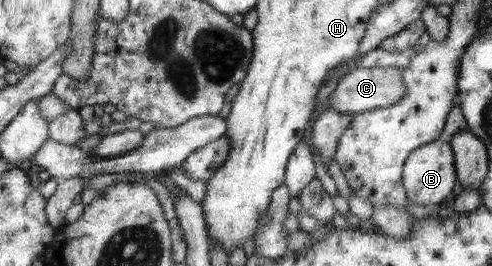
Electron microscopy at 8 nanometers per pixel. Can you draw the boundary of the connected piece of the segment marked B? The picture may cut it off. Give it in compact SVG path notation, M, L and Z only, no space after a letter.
M437 139L413 150L404 167L404 186L408 191L409 201L427 206L430 203L443 204L443 200L453 192L459 176L455 176L452 144L447 139Z

